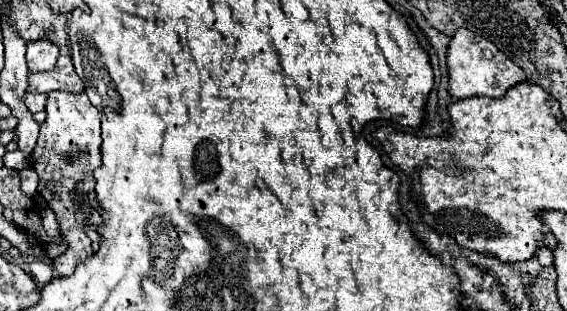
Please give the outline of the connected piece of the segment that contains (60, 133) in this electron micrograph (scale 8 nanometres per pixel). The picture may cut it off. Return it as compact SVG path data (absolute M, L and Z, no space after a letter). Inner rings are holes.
M51 91L46 94L46 120L40 126L36 148L30 154L30 166L38 172L38 192L56 214L60 232L68 242L66 252L52 262L58 276L70 276L78 262L84 262L94 254L86 228L94 210L92 200L96 200L96 182L92 180L92 172L100 166L100 146L100 112L90 104L84 92Z

